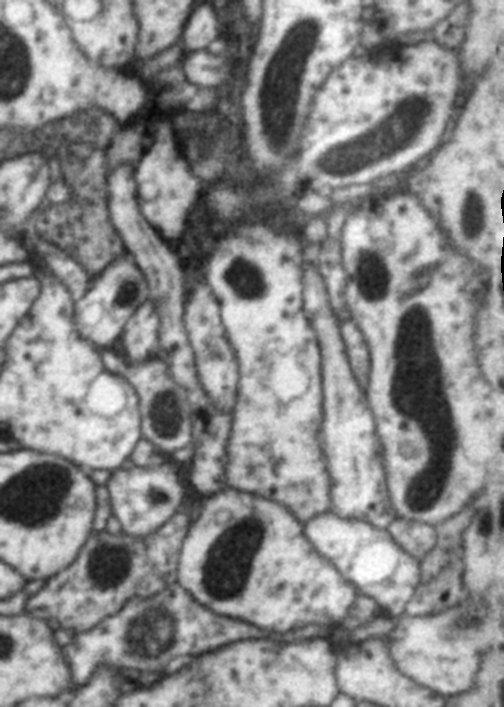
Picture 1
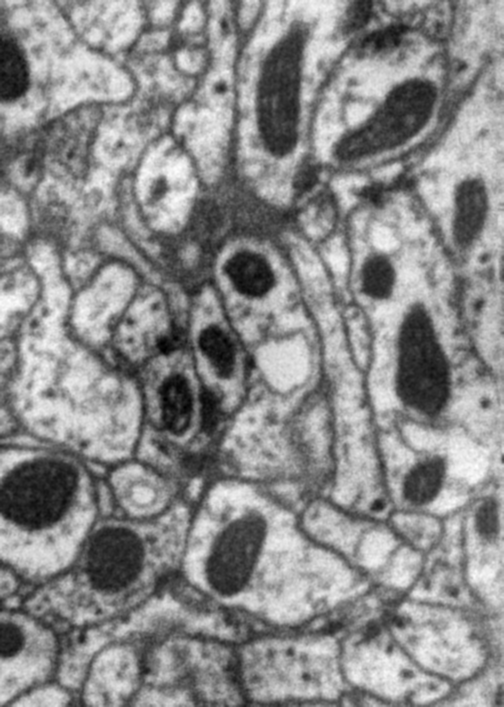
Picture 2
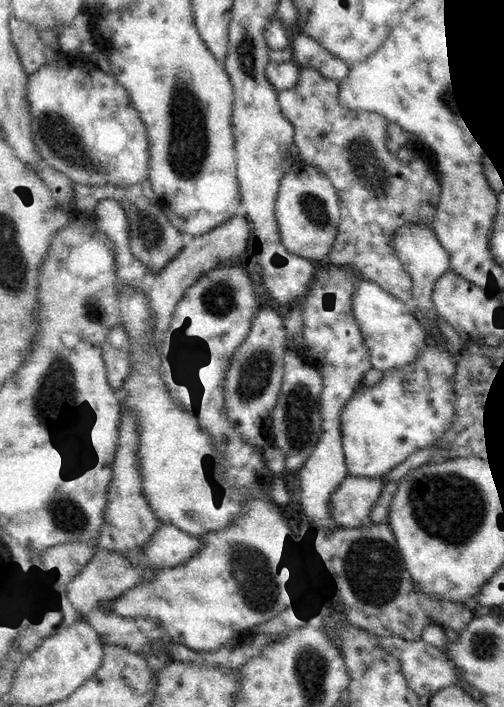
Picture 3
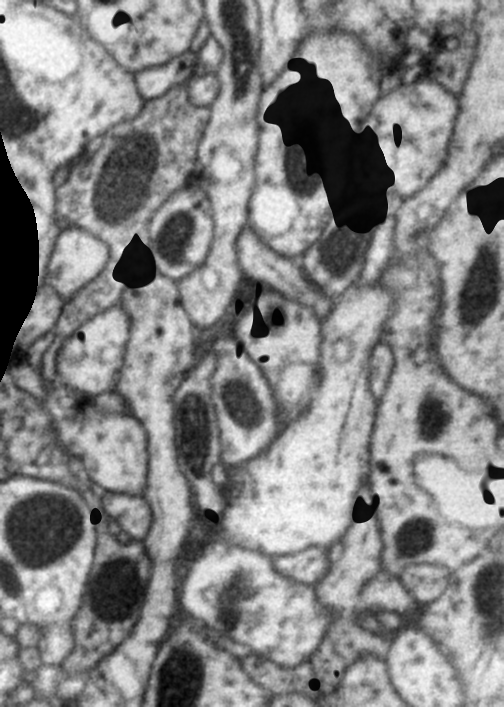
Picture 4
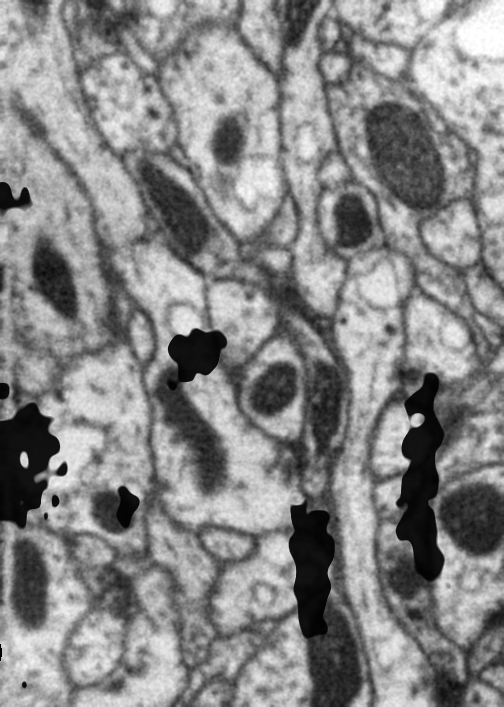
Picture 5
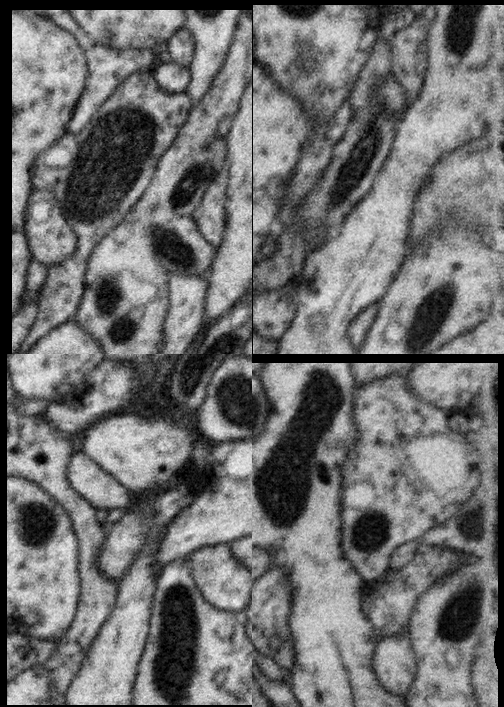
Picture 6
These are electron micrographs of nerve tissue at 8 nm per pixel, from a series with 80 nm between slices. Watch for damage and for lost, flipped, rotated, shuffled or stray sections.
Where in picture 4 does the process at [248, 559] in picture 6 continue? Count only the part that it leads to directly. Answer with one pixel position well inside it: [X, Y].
[310, 566]

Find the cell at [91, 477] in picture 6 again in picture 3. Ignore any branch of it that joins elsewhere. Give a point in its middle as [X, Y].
[358, 495]

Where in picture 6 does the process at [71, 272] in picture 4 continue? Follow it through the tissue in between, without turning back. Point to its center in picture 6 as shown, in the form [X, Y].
[50, 240]

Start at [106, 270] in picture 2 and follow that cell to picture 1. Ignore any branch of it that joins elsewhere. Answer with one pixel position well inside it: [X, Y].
[101, 314]

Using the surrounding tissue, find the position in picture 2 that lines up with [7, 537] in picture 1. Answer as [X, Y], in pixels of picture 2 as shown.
[14, 531]

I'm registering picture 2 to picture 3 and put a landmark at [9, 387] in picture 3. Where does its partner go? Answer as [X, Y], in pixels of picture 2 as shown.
[467, 359]

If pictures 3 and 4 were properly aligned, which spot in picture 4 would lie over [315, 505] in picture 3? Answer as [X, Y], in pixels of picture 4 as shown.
[176, 521]

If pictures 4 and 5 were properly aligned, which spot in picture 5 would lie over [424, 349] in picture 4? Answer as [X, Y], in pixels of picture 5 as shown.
[100, 319]

